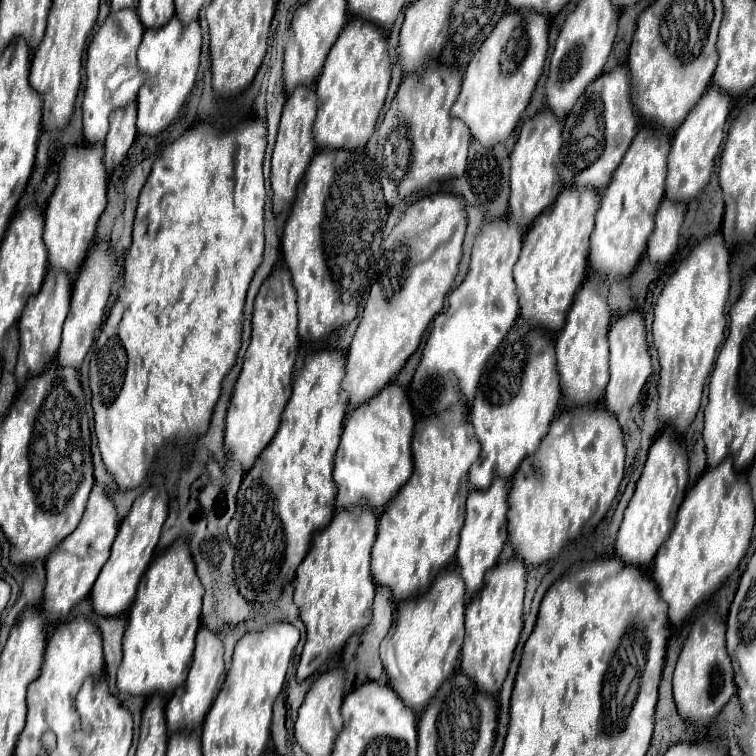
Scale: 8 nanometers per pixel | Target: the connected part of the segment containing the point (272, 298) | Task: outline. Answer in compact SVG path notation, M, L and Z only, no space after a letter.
M276 267L262 283L252 317L252 339L244 357L242 373L236 381L228 417L224 451L226 457L240 463L248 471L262 449L272 441L280 427L282 411L292 393L292 367L298 353L298 309L296 289L286 267Z

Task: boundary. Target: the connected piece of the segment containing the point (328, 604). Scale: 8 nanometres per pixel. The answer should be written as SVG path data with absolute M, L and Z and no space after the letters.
M354 507L354 509L346 509L346 511L338 511L332 519L332 523L314 537L312 541L312 547L308 551L308 555L304 557L302 565L298 567L296 571L296 593L294 593L294 601L300 609L300 619L304 621L306 625L306 645L304 645L304 651L302 651L302 657L300 657L300 665L298 665L298 681L304 681L306 677L310 677L312 673L316 673L328 657L332 657L334 653L338 653L346 641L358 633L358 631L364 631L368 625L366 625L366 617L368 617L368 623L372 619L372 601L374 601L374 591L376 591L376 583L372 581L372 575L370 575L370 551L372 551L372 545L374 545L374 539L376 539L376 525L378 525L378 517L374 515L372 509L368 507Z

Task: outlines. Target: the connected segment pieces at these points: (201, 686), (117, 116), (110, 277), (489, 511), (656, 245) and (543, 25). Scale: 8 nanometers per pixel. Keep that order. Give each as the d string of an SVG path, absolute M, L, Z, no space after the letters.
M200 627L198 635L196 635L196 649L194 649L194 657L192 657L186 685L182 685L166 705L166 721L168 721L170 733L176 733L178 729L192 733L196 727L202 725L202 721L204 721L204 717L206 717L206 713L208 713L208 709L220 689L220 681L222 681L220 677L224 673L222 655L224 655L224 647L222 647L222 641L218 639L218 635L208 631L206 627Z
M136 103L116 109L110 115L110 131L104 143L104 165L112 173L118 165L124 163L128 149L136 139Z
M98 243L92 251L90 257L86 257L76 281L74 281L74 291L72 291L72 305L70 305L70 313L66 317L64 323L64 331L62 331L62 343L56 355L56 361L62 367L74 367L80 369L88 349L94 343L94 335L96 329L102 325L102 319L106 315L106 305L108 305L108 297L110 297L110 287L114 283L118 275L118 267L116 267L116 259L110 251L108 243Z
M496 479L486 491L472 491L466 501L466 521L460 533L460 547L456 553L460 577L466 583L466 597L470 599L484 585L484 575L498 563L498 555L506 543L506 513L508 513L510 483Z
M668 199L662 201L656 213L656 227L650 235L646 251L652 263L666 263L676 253L684 213L686 213L684 203L672 203Z
M508 11L494 27L494 33L482 43L468 63L462 91L452 107L452 117L462 119L472 137L484 147L504 143L516 129L534 87L542 75L548 53L548 19L540 13Z

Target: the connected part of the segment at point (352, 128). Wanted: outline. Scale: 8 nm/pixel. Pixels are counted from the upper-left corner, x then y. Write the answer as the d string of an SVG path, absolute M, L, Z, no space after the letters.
M362 19L346 23L316 83L320 103L314 121L316 145L322 149L364 147L376 129L376 121L382 111L388 87L390 87L390 59L386 51L384 31L374 23Z

